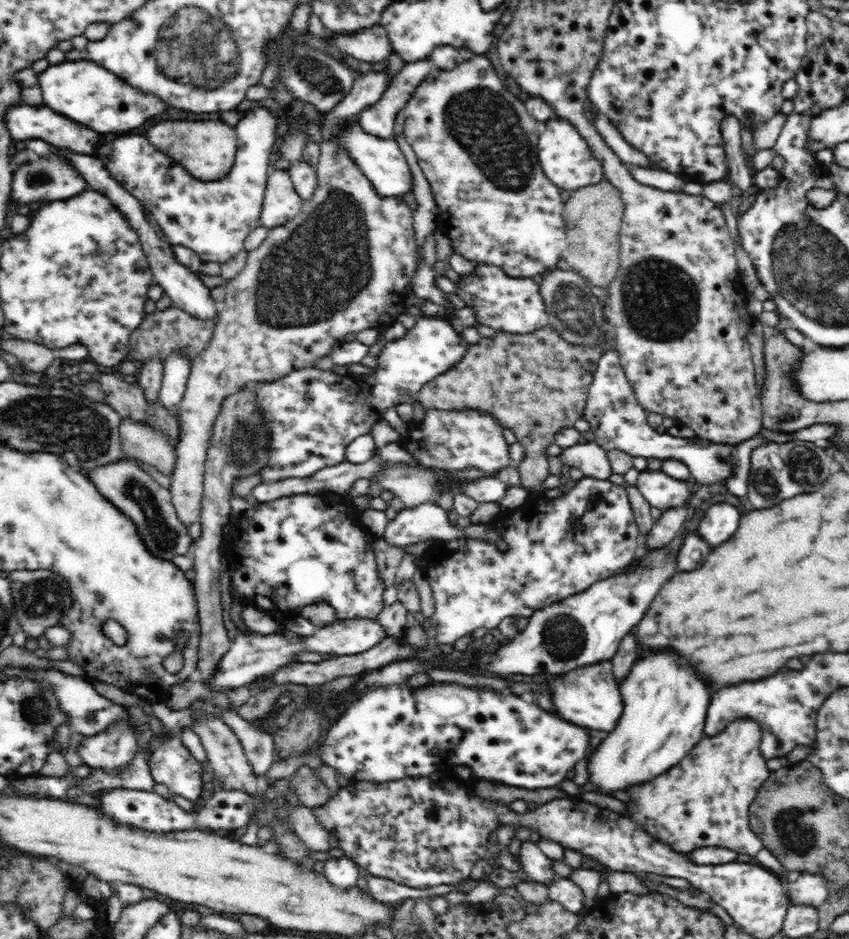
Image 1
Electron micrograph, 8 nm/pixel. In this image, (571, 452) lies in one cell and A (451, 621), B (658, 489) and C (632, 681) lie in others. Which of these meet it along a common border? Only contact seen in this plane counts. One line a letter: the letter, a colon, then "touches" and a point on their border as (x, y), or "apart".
A: touches (596, 477)
B: apart
C: apart

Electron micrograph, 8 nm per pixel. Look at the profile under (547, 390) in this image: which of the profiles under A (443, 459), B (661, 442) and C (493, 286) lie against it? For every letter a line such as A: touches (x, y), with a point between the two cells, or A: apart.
A: touches (468, 409)
B: touches (592, 380)
C: touches (523, 333)

